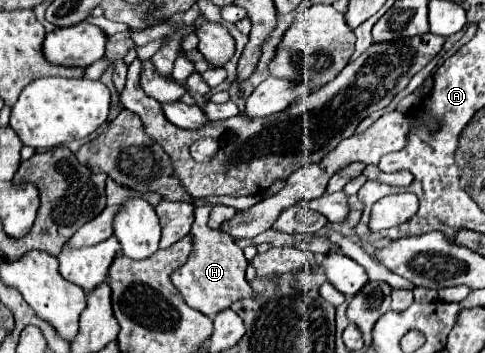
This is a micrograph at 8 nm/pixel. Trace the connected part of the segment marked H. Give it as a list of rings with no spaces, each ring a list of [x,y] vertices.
[[[209,207],[195,209],[195,223],[191,227],[195,251],[191,253],[189,261],[181,269],[175,269],[171,273],[171,281],[181,291],[187,305],[191,305],[193,309],[199,309],[201,313],[207,313],[209,317],[215,317],[215,313],[229,307],[233,301],[253,297],[253,289],[245,279],[245,271],[249,263],[243,251],[237,247],[231,235],[219,229],[211,229],[207,225],[209,211],[211,211]]]

